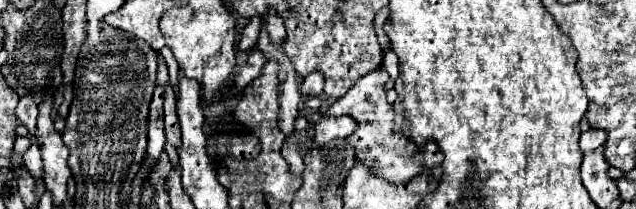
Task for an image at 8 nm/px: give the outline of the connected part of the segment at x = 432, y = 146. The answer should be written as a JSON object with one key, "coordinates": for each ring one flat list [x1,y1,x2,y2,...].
{"coordinates":[[379,67,375,71,371,71,369,75,365,75,363,79,359,79,359,83,355,83,355,87,351,87,337,103,333,103,325,113,319,113,319,117,327,117,327,115,351,115,359,127,357,131,347,139,353,149,355,155,359,159,363,159,365,163,373,165,375,171,379,171,379,175,383,175,389,181,407,181,413,175,421,173,423,169,431,169,433,165,441,165,443,163,443,153,439,151,437,143,427,143,423,147,423,151,417,153,417,147,411,139,407,139,401,131,401,123,403,117,397,115,393,111,393,107,387,103,385,99,385,83,389,79,389,73]]}

